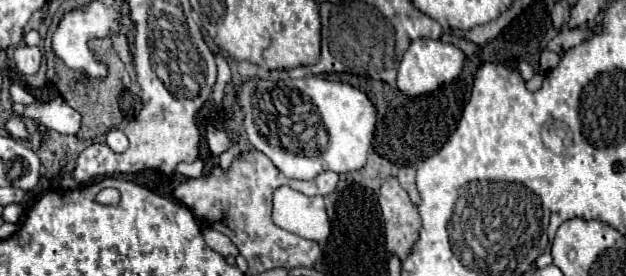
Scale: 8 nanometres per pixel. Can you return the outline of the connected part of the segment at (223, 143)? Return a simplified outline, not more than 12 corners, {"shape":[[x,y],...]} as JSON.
{"shape":[[206,128],[212,154],[224,154],[232,144],[228,132]]}

